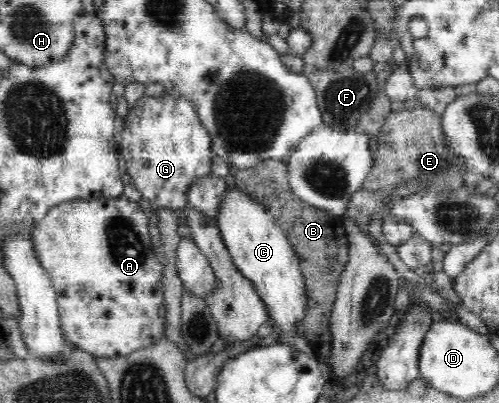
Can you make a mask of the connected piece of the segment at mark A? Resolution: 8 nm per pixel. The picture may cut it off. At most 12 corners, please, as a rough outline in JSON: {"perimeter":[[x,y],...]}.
{"perimeter":[[119,198],[31,231],[62,333],[99,358],[165,333],[164,257]]}

